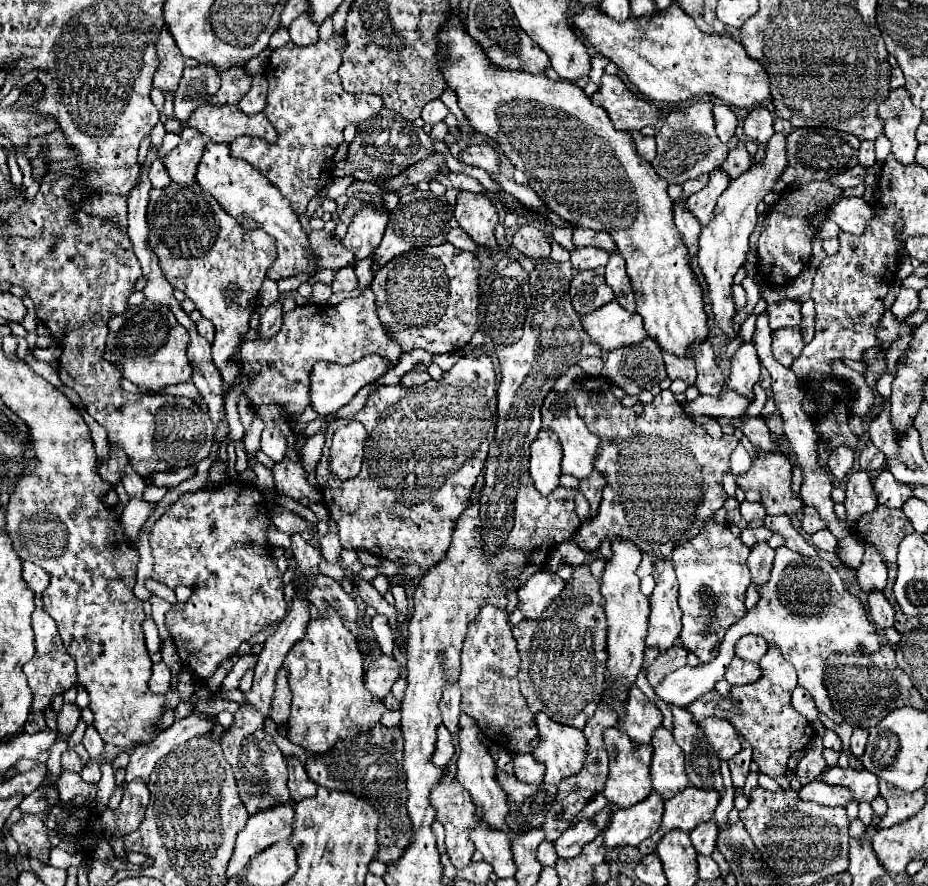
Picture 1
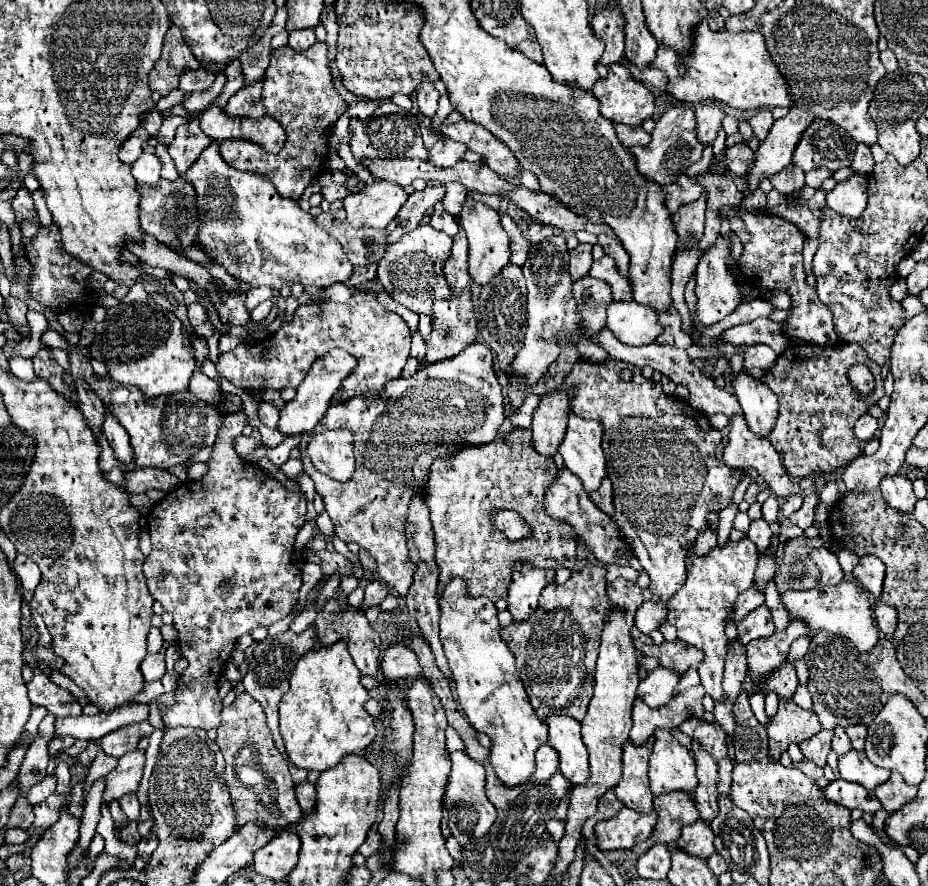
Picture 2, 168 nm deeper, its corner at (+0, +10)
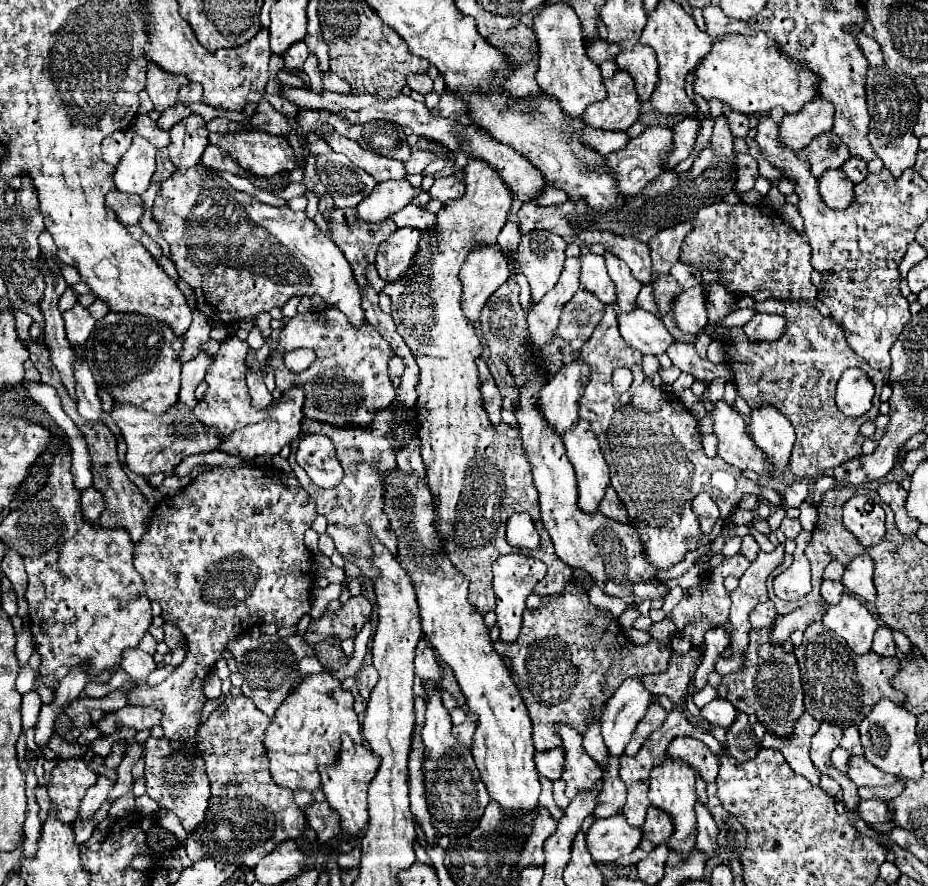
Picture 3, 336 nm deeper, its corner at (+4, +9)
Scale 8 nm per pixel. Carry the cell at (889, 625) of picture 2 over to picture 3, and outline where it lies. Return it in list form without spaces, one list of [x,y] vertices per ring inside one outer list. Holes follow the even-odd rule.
[[[880,626],[880,628],[876,630],[872,650],[874,650],[878,656],[886,656],[886,658],[892,658],[892,656],[896,654],[896,644],[894,644],[894,640],[892,640],[892,630],[890,630],[888,626]]]

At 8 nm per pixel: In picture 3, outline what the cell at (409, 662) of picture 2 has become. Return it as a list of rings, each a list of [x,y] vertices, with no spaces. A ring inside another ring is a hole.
[[[420,640],[414,664],[416,664],[416,676],[420,676],[422,680],[440,680],[444,676],[444,670],[440,668],[436,654],[426,640]]]

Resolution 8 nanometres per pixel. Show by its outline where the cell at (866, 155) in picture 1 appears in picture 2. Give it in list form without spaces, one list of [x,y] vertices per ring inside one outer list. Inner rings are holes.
[[[858,143],[856,151],[854,151],[854,161],[852,161],[852,169],[860,175],[868,175],[874,167],[874,159],[872,159],[872,151],[868,145]]]

